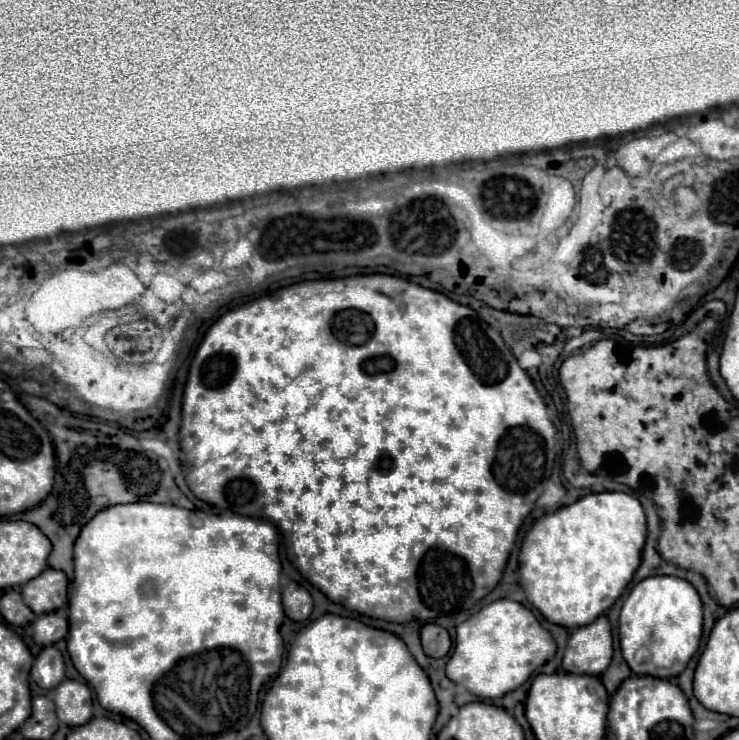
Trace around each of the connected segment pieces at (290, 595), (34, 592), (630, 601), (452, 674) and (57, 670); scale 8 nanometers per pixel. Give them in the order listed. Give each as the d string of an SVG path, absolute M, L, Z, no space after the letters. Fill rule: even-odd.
M289 582L283 588L283 608L287 618L295 620L295 622L303 622L309 618L311 610L313 610L313 600L311 594L297 582Z
M45 568L21 588L25 604L37 614L49 614L67 604L67 576L61 570Z
M651 576L629 592L619 618L623 658L635 674L657 678L679 676L695 656L703 632L703 604L697 590L677 576Z
M495 600L457 626L447 678L481 698L499 698L517 690L529 676L555 656L555 640L519 602Z
M55 646L43 648L35 658L35 664L31 666L31 680L45 690L51 690L65 680L65 660Z

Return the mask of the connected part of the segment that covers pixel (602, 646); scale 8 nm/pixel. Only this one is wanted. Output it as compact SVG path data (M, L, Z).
M599 616L595 622L577 628L575 634L571 634L563 656L563 668L573 674L599 676L609 666L611 656L611 624L605 616Z

